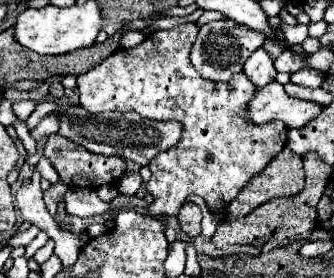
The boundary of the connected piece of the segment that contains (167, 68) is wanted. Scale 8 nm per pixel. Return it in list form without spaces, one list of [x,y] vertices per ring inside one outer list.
[[[184,22],[170,30],[152,32],[140,46],[130,50],[116,50],[102,64],[78,76],[80,106],[92,114],[106,110],[138,112],[144,118],[178,120],[182,124],[182,140],[174,148],[160,152],[148,164],[152,178],[146,184],[146,190],[154,196],[154,202],[146,208],[150,216],[176,216],[190,194],[202,196],[212,212],[226,212],[226,206],[236,198],[240,188],[246,186],[246,182],[258,174],[284,148],[286,142],[286,136],[278,136],[278,128],[286,128],[286,124],[280,120],[266,124],[250,124],[250,120],[246,120],[246,104],[250,104],[250,96],[254,96],[256,88],[250,84],[250,80],[246,80],[244,72],[238,72],[238,76],[232,76],[228,82],[212,82],[204,80],[194,70],[190,62],[190,48],[198,38],[198,32],[200,26],[196,22]]]

